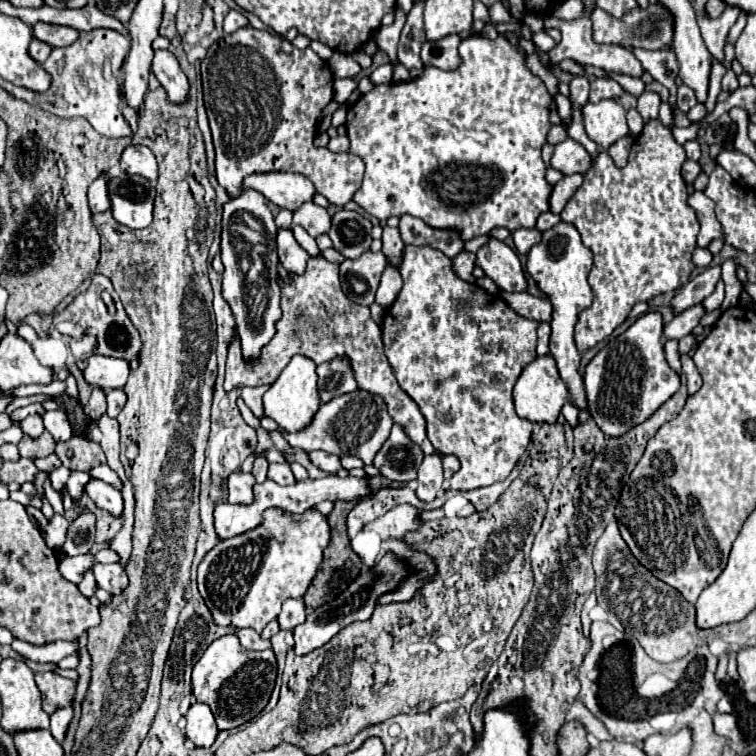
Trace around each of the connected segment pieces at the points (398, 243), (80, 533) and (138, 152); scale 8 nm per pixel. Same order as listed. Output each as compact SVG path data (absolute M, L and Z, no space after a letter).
M383 227L383 249L381 249L389 261L391 267L401 265L401 255L405 251L405 243L401 239L401 233L393 227Z
M83 511L71 525L67 533L67 541L61 547L65 555L81 555L89 553L93 547L93 535L95 535L95 517L89 511Z
M131 145L121 155L121 169L129 175L141 175L149 181L157 181L157 159L145 145Z

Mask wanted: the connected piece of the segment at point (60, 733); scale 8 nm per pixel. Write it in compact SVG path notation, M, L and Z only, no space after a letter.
M71 705L59 709L59 711L55 711L55 713L51 715L51 735L53 735L59 743L63 743L71 719L73 719L73 707L71 707Z

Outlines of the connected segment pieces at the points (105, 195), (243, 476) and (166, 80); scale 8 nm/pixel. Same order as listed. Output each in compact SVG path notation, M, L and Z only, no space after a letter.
M103 171L89 187L89 207L93 213L103 213L109 209L109 191L107 191L107 183L109 183L109 173Z
M231 473L229 481L227 481L227 491L229 503L239 503L239 505L249 505L253 503L253 485L255 485L255 477L251 473Z
M159 49L155 51L155 59L153 59L153 73L157 75L157 79L161 81L161 85L167 89L167 95L173 103L183 103L187 101L187 93L189 93L189 81L183 73L183 69L179 67L177 57L167 51L167 49Z

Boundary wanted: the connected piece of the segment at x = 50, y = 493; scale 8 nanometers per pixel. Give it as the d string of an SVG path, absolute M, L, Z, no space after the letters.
M49 479L45 481L45 497L49 499L53 511L59 513L59 515L63 515L63 499L61 499L61 495L51 487L51 481L49 481Z

